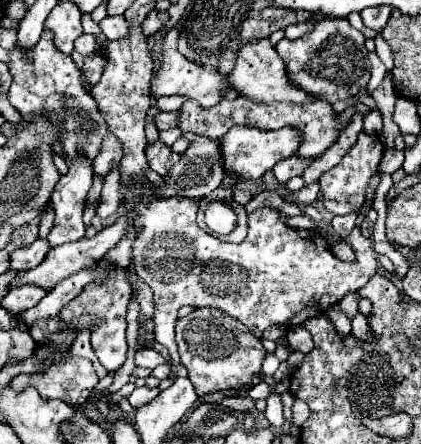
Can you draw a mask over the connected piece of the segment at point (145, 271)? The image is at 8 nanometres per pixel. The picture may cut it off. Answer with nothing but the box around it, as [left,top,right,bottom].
[133,196,377,380]

